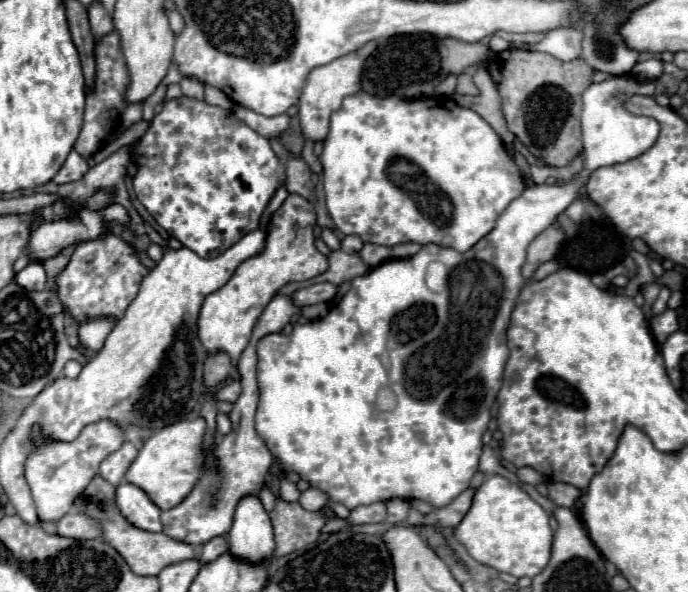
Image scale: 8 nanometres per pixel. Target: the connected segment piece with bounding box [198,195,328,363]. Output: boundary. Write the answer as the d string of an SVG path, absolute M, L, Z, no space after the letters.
M288 195L266 227L264 249L240 263L230 281L204 299L198 319L198 337L206 353L224 349L232 357L232 363L236 363L250 341L256 319L278 289L290 281L312 279L328 269L328 259L314 247L314 225L314 205L300 195Z

